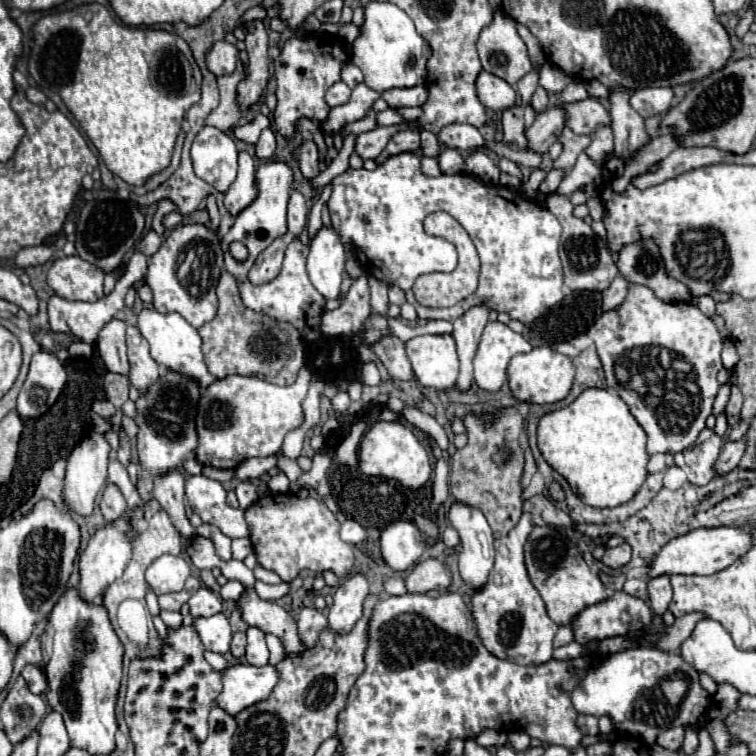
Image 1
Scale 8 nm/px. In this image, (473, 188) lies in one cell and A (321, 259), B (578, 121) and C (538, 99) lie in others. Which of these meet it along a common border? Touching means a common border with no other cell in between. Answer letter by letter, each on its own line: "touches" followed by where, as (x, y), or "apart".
A: touches (338, 235)
B: apart
C: apart

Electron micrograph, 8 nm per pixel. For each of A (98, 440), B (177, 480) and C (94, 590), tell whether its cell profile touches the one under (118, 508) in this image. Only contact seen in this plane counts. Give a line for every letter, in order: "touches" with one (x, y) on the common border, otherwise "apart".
A: touches (99, 495)
B: apart
C: touches (117, 519)

